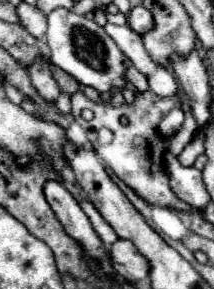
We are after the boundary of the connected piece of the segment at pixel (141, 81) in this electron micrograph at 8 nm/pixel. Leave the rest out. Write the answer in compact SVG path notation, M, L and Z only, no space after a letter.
M127 59L125 61L127 65L129 65L129 69L127 69L127 79L129 79L129 83L139 91L139 93L143 93L143 91L149 91L149 83L147 83L147 77L143 75L143 73L139 73L133 65L131 65L131 61Z

